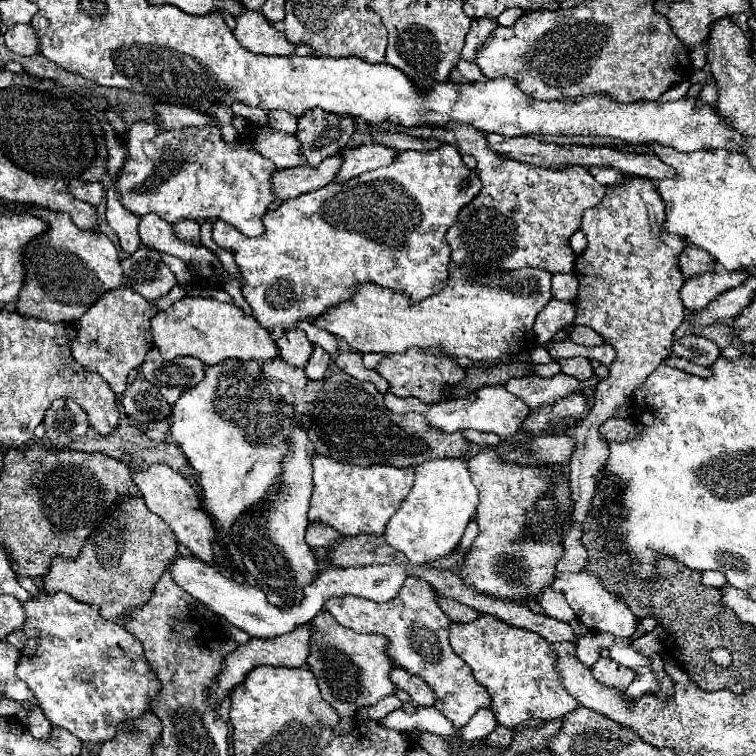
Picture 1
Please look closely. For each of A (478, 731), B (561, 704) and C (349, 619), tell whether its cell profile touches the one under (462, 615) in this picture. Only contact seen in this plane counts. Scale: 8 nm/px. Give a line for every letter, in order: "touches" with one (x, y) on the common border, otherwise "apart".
A: apart
B: touches (466, 622)
C: touches (441, 608)

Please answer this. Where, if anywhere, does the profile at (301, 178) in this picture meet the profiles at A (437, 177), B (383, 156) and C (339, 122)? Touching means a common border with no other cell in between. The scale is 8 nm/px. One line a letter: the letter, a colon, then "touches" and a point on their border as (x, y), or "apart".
A: touches (309, 191)
B: touches (340, 165)
C: touches (321, 161)

